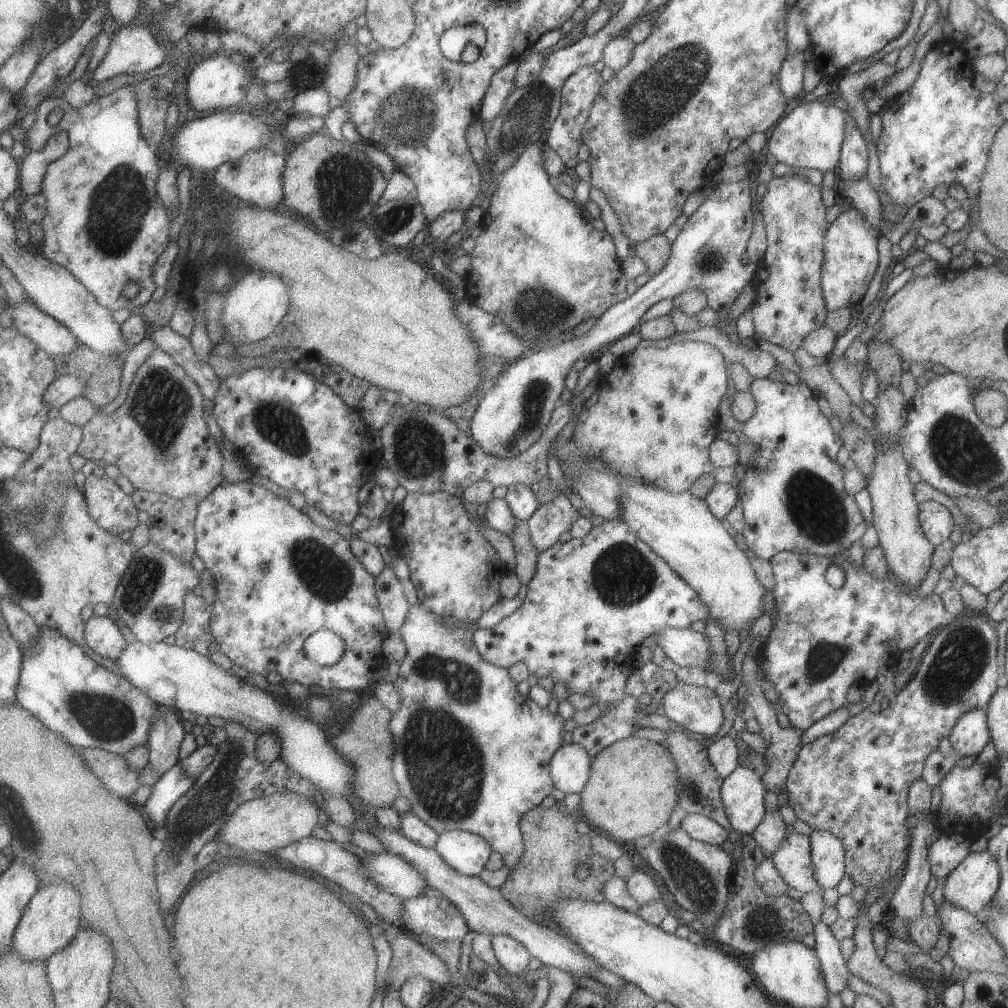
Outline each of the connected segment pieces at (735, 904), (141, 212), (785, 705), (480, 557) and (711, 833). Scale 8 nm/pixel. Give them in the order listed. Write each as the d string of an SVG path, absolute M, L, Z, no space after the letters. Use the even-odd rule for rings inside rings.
M743 833L732 842L734 852L731 857L730 884L728 886L728 901L722 914L716 920L715 938L721 944L731 946L733 950L741 954L753 954L751 950L758 951L763 942L779 942L781 940L797 941L809 948L814 948L814 926L812 920L807 916L800 901L791 899L788 895L768 895L754 879L756 866L763 860L762 848L755 839Z
M125 85L81 108L75 108L64 96L45 99L37 107L37 118L27 132L27 149L42 150L53 133L58 131L69 133L70 148L61 158L49 163L42 184L47 214L41 222L45 230L41 252L73 272L104 307L112 311L126 308L136 314L154 298L154 292L158 289L153 280L153 266L167 250L171 230L167 206L158 191L162 160L157 161L157 150L143 134L136 88ZM55 108L61 108L64 115L59 124L51 126L47 118ZM128 282L135 282L140 288L134 298L123 296L123 288Z
M781 551L777 554L774 554L769 562L771 563L773 578L775 581L775 586L772 588L772 593L774 594L774 602L776 604L777 610L773 612L773 615L777 617L775 626L771 628L768 635L765 637L765 642L757 653L755 654L755 660L759 666L759 670L766 674L768 681L773 682L775 686L776 693L779 695L779 704L782 712L785 713L785 722L793 725L795 728L798 728L800 731L805 731L806 728L809 728L811 724L817 722L820 718L823 718L829 712L845 706L847 704L845 700L845 694L847 694L847 688L851 684L857 684L861 687L867 686L872 680L875 680L875 672L877 672L878 666L887 666L887 670L891 669L893 665L898 661L899 655L903 650L911 649L912 646L915 646L919 640L924 637L924 634L927 634L931 629L939 627L939 622L941 622L941 616L945 614L945 609L943 603L941 602L940 595L932 594L928 598L921 600L917 596L916 590L901 586L897 580L893 577L889 577L884 581L882 579L877 579L873 575L870 575L864 567L861 569L853 568L853 564L847 558L845 554L834 554L833 556L815 556L810 555L809 553L792 553L789 551ZM831 564L837 564L843 568L845 572L845 582L843 586L835 588L834 586L829 586L825 582L825 577L823 572L827 566Z
M437 491L434 493L408 493L400 505L396 505L391 508L388 519L392 526L395 536L395 553L401 556L409 566L410 580L417 590L419 602L430 608L435 614L440 616L453 616L459 620L463 620L467 623L474 623L489 608L493 608L497 602L499 602L503 596L500 589L501 581L504 576L509 574L507 570L507 564L503 562L503 559L499 556L499 551L487 540L486 534L482 529L482 524L474 517L473 511L463 496L452 495L445 491Z
M695 813L684 814L678 826L687 833L689 838L708 845L720 846L728 835L728 832L717 822Z

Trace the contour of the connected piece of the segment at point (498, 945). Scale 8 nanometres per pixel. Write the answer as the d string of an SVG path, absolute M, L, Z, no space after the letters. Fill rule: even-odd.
M495 935L492 943L499 959L499 964L512 973L525 973L529 970L532 954L516 938L509 935Z

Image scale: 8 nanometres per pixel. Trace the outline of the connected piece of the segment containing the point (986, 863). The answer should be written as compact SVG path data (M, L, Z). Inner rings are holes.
M987 852L969 853L946 877L942 895L950 905L976 915L991 902L999 884L996 860Z

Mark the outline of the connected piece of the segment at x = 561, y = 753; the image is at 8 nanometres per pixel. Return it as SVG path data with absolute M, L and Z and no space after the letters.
M574 742L563 745L551 761L555 788L565 794L580 794L590 778L590 755Z

